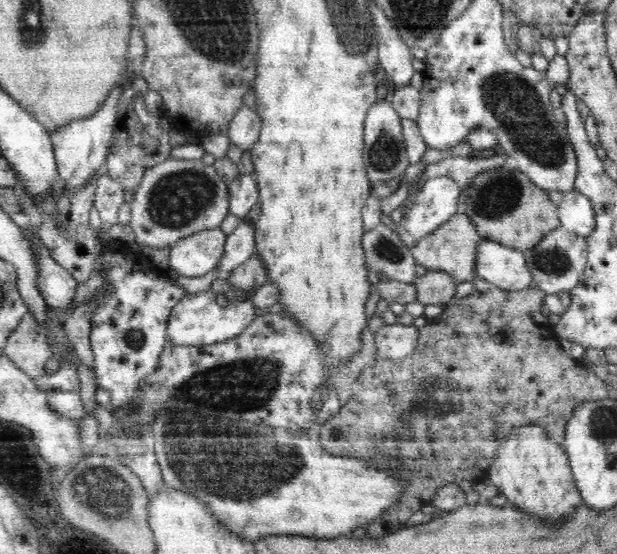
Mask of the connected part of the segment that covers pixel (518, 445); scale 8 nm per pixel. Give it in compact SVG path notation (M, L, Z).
M527 424L527 427L513 429L491 467L486 469L486 477L507 498L509 506L519 507L547 523L569 517L581 505L582 497L565 449L549 440L545 430L538 425Z

